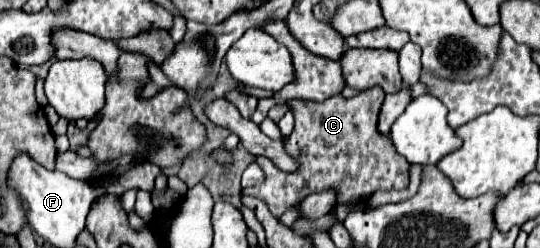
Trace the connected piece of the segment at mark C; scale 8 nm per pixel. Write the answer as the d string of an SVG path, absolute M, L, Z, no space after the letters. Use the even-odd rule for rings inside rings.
M373 88L349 100L341 94L323 102L289 100L289 108L295 116L295 128L285 142L285 150L293 158L299 158L299 170L295 174L283 174L281 170L275 170L267 158L257 158L257 164L265 172L265 180L261 186L249 186L243 192L247 196L261 198L267 202L271 214L279 216L287 206L327 188L335 188L339 192L339 202L371 196L377 190L405 188L409 184L409 166L399 158L399 154L395 154L389 136L383 136L377 130L383 96L385 94L381 90Z

